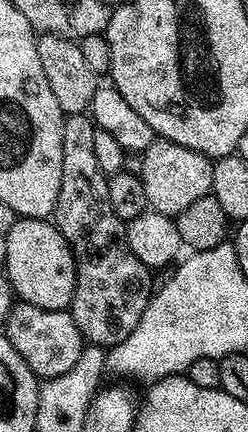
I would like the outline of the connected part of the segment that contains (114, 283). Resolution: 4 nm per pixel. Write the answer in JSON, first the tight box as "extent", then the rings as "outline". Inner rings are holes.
{"extent":[52,112,155,347],"outline":[[[88,112],[68,114],[63,123],[63,183],[59,187],[59,199],[52,216],[57,230],[71,247],[77,268],[75,291],[68,311],[84,340],[90,345],[102,347],[123,343],[123,339],[127,339],[127,335],[139,327],[139,319],[143,319],[143,311],[147,311],[149,299],[155,292],[154,274],[137,258],[127,243],[126,222],[121,221],[115,211],[111,211],[111,199],[107,199],[108,186],[108,176],[95,160],[95,126],[92,116]]]}

